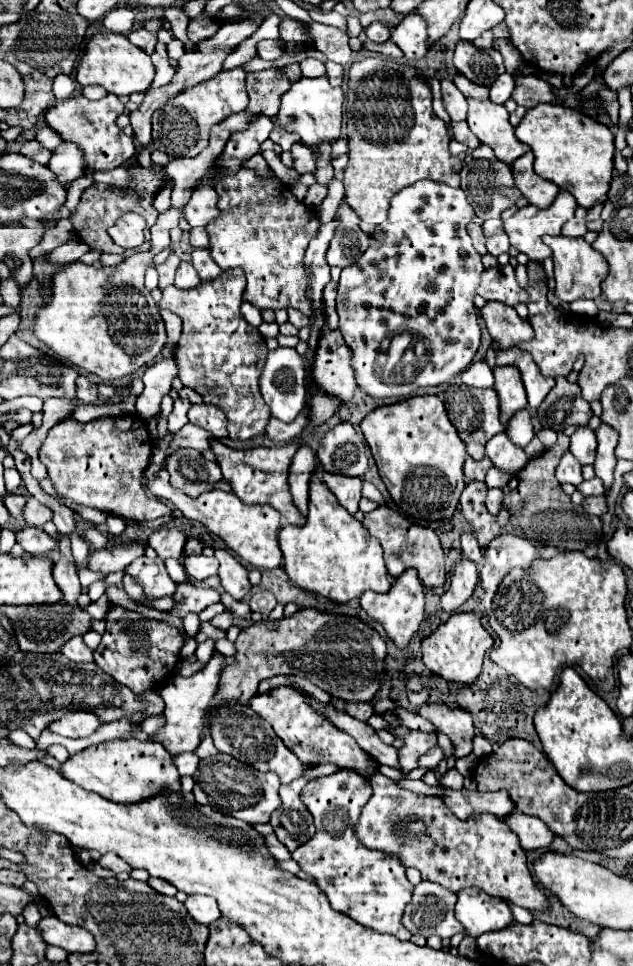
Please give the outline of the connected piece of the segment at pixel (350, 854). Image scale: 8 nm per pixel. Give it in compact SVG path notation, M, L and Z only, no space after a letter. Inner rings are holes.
M340 769L330 777L308 781L300 799L314 817L316 835L308 843L300 845L300 849L292 853L292 859L314 879L318 889L328 897L332 909L370 929L392 933L400 941L410 941L412 935L402 925L402 913L406 903L412 899L414 885L406 879L404 863L396 855L364 847L352 829L370 797L372 787L364 781L364 777L350 769Z

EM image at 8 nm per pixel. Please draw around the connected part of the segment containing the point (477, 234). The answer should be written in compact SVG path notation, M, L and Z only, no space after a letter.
M470 221L470 223L468 223L468 233L470 233L472 241L474 241L474 247L476 247L476 251L478 251L480 255L486 255L488 251L486 251L486 245L484 245L484 235L482 235L482 225L480 225L478 221Z

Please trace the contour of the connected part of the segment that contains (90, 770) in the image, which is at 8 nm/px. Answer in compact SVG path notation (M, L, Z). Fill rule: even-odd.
M126 739L126 741L114 741L114 743L100 743L76 755L70 755L70 759L62 763L60 769L62 769L62 775L70 779L72 783L88 791L96 791L108 801L122 803L122 805L142 803L166 791L174 791L182 797L180 775L172 763L172 757L164 753L162 745L156 745L152 741Z

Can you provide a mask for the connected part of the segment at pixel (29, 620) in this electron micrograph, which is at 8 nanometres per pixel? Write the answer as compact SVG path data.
M68 603L54 605L28 605L28 607L2 607L2 613L10 619L16 641L22 651L32 653L58 653L76 635L84 635L92 631L92 617L84 609L72 609Z

